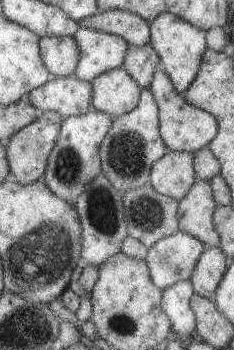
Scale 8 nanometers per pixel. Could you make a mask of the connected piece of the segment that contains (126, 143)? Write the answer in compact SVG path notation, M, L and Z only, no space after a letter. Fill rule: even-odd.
M142 88L136 107L126 114L112 118L110 128L99 145L101 173L106 175L106 178L110 181L110 185L112 185L116 191L124 193L130 189L136 189L136 187L140 187L140 185L144 185L144 183L149 183L150 167L152 167L152 163L154 163L156 159L160 159L160 157L168 151L159 135L159 120L156 103L150 91L147 88Z

